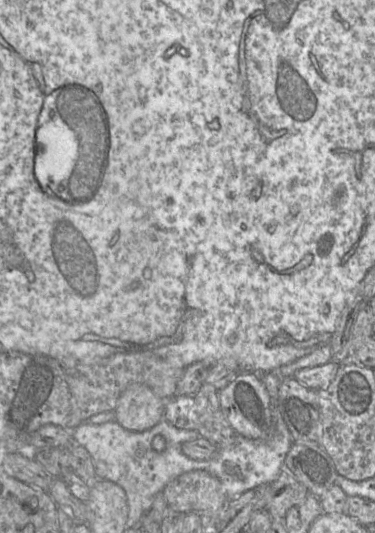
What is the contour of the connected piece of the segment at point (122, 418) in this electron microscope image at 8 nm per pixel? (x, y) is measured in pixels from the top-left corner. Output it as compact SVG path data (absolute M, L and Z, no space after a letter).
M133 383L117 401L116 421L127 430L146 431L163 419L165 403L147 385Z

